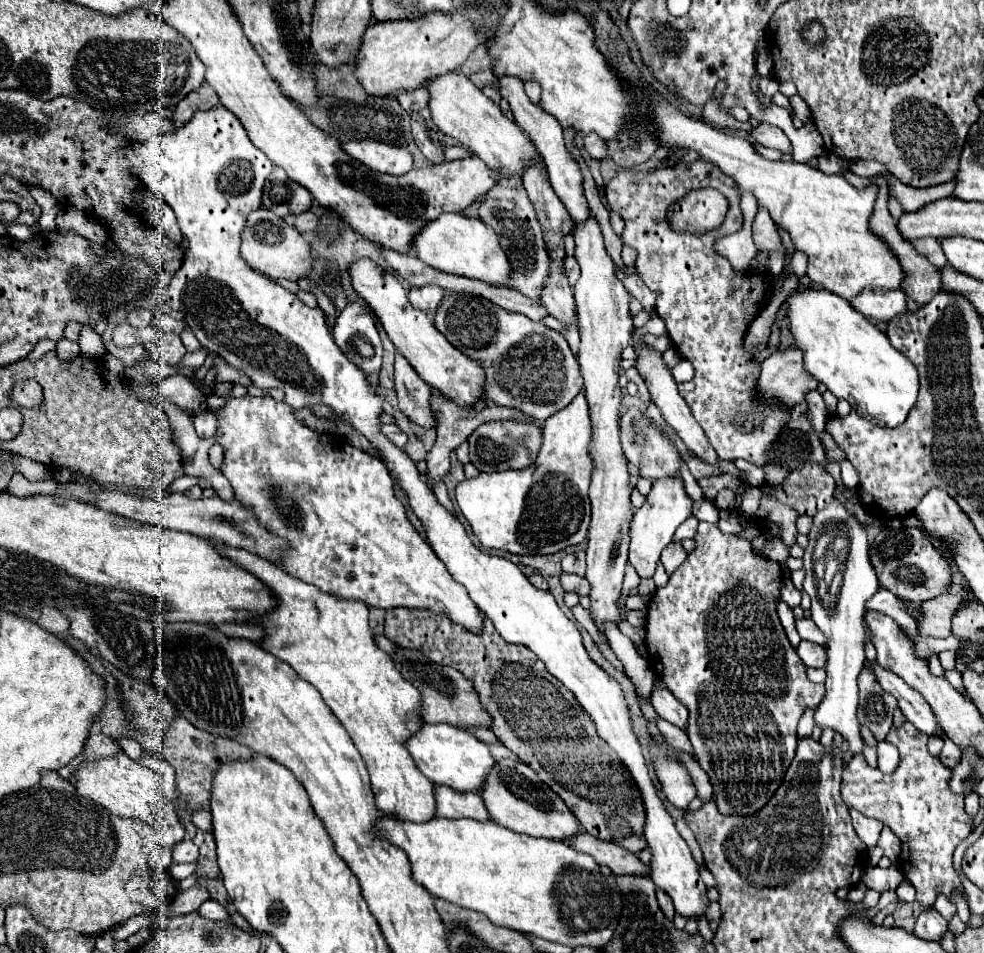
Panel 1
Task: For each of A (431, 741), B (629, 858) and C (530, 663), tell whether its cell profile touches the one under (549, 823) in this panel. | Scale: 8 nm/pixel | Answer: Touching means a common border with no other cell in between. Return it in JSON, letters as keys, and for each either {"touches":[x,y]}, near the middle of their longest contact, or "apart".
{"A":{"touches":[487,776]},"B":{"touches":[573,836]},"C":{"touches":[555,792]}}

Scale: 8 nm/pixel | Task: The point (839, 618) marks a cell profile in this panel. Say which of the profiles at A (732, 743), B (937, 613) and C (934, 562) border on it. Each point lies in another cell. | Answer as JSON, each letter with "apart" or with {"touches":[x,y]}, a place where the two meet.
{"A":{"touches":[822,698]},"B":"apart","C":{"touches":[873,566]}}

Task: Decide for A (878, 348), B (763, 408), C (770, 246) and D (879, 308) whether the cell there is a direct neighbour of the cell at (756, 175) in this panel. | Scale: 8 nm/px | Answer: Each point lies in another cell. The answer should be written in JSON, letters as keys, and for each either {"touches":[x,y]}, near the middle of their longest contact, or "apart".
{"A":{"touches":[837,294]},"B":{"touches":[722,172]},"C":{"touches":[770,215]},"D":{"touches":[874,287]}}

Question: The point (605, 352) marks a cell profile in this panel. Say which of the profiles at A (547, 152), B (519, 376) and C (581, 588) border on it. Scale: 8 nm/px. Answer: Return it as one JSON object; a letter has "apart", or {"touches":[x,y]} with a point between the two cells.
{"A":{"touches":[584,222]},"B":{"touches":[580,373]},"C":{"touches":[588,583]}}

